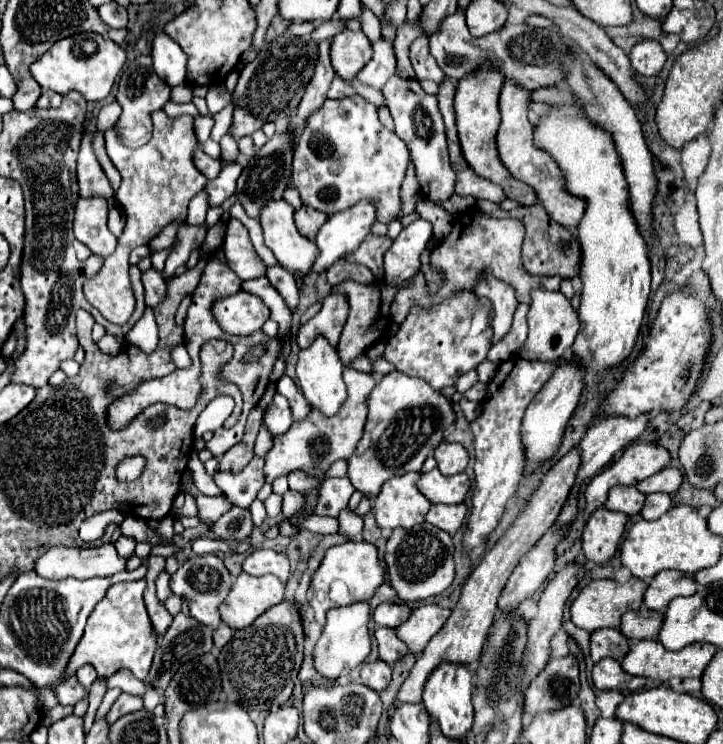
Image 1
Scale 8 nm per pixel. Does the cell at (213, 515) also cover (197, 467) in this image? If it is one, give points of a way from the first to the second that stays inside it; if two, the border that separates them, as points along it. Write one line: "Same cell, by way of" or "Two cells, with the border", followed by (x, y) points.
Two cells, with the border (192, 477), (194, 484), (196, 485), (196, 488), (198, 488), (198, 490), (200, 490), (202, 494), (208, 495), (209, 497), (218, 497), (223, 495)

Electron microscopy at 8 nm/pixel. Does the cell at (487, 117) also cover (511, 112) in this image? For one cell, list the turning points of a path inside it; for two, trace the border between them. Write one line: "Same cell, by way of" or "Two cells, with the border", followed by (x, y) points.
Two cells, with the border (505, 81), (498, 98), (501, 122), (496, 134), (495, 143), (498, 158), (500, 158), (500, 162), (504, 164), (506, 169)

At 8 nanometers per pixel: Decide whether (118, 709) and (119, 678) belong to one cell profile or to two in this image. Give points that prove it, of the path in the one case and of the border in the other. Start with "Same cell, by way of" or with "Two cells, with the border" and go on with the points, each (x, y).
Two cells, with the border (123, 693), (143, 697)

